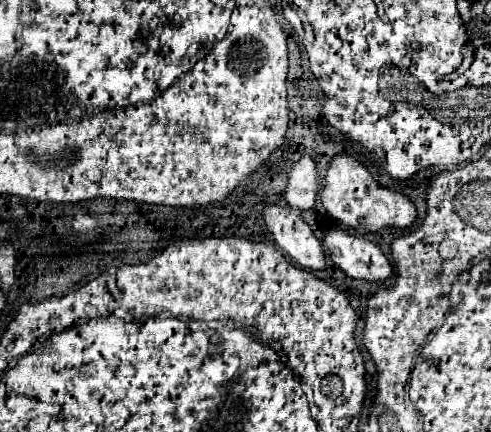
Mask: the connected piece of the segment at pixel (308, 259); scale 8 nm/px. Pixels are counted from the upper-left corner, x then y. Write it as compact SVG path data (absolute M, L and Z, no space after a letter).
M265 205L263 219L271 231L277 245L301 267L317 271L325 269L325 255L321 241L315 237L313 229L301 219L301 213L293 207Z

